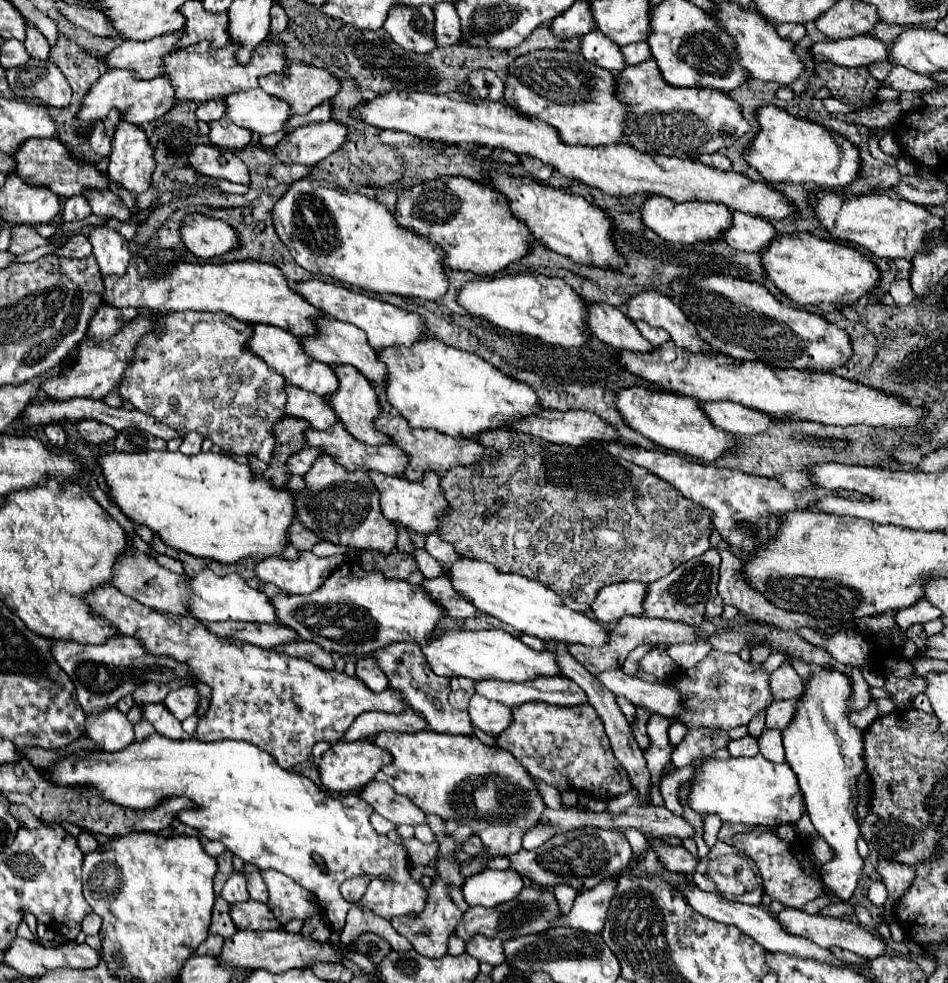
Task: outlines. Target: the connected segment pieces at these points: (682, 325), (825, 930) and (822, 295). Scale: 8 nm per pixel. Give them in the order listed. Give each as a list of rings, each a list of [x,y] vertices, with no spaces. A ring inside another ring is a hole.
[[[645,291],[635,295],[627,303],[627,315],[631,321],[643,319],[653,327],[665,329],[679,347],[691,353],[707,351],[705,341],[701,341],[697,333],[697,327],[689,321],[689,317],[685,317],[685,313],[681,313],[681,307],[677,307],[669,297],[657,291]]]
[[[785,909],[777,915],[777,921],[781,923],[781,927],[793,935],[801,935],[801,937],[807,937],[811,939],[813,943],[829,949],[831,945],[833,947],[841,947],[841,949],[849,949],[853,951],[855,955],[863,957],[863,959],[873,959],[873,957],[881,957],[889,951],[889,943],[885,939],[881,939],[879,935],[867,931],[867,929],[861,929],[859,925],[851,923],[851,921],[843,921],[843,919],[837,919],[837,917],[821,917],[821,915],[807,915],[805,911],[801,909]]]
[[[811,233],[777,235],[777,239],[773,239],[773,243],[761,255],[769,279],[799,305],[827,303],[833,307],[847,307],[857,303],[863,295],[869,297],[881,281],[877,265],[867,255],[843,243],[821,239]]]

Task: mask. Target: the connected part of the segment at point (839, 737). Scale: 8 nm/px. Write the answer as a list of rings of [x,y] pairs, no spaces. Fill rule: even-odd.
[[[821,671],[815,673],[813,679],[805,685],[801,701],[797,703],[797,713],[789,727],[783,729],[783,747],[785,747],[785,761],[791,765],[799,779],[799,787],[805,799],[807,815],[811,817],[813,827],[817,833],[827,841],[833,851],[833,859],[821,867],[821,879],[843,901],[848,901],[863,877],[863,859],[857,853],[857,787],[855,777],[865,771],[863,761],[863,729],[851,725],[847,721],[849,713],[849,697],[851,697],[851,679],[837,673],[837,671]]]

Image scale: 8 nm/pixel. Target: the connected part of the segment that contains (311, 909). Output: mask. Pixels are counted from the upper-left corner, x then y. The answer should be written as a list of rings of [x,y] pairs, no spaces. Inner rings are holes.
[[[273,869],[261,871],[261,875],[269,889],[269,911],[277,917],[281,925],[287,925],[293,919],[307,921],[309,917],[313,917],[313,913],[319,913],[315,895],[301,889],[301,885],[297,885],[293,879]]]

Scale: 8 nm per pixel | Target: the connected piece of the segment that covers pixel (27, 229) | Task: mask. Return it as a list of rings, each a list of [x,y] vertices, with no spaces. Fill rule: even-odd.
[[[15,225],[13,227],[13,241],[9,247],[11,253],[23,255],[41,245],[47,245],[47,239],[41,237],[35,227],[31,227],[31,225]]]

